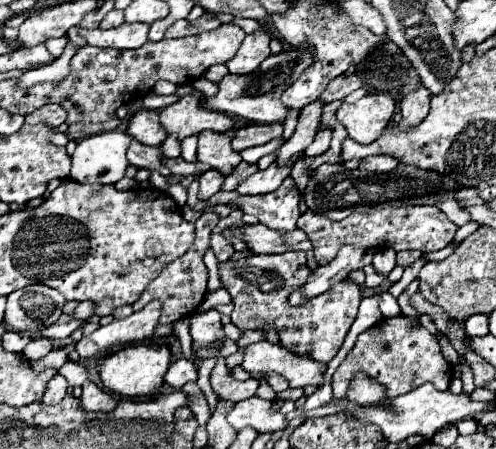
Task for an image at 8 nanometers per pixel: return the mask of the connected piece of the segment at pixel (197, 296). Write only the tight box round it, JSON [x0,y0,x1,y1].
[134,212,220,324]

